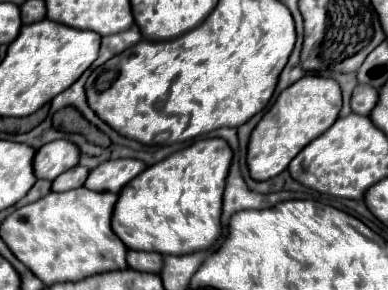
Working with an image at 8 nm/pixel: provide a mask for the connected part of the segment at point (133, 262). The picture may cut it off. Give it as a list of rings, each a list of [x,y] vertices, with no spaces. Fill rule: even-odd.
[[[128,250],[126,262],[128,262],[128,268],[134,268],[134,270],[138,270],[138,272],[158,274],[158,268],[162,268],[162,256],[156,254],[156,252]]]

